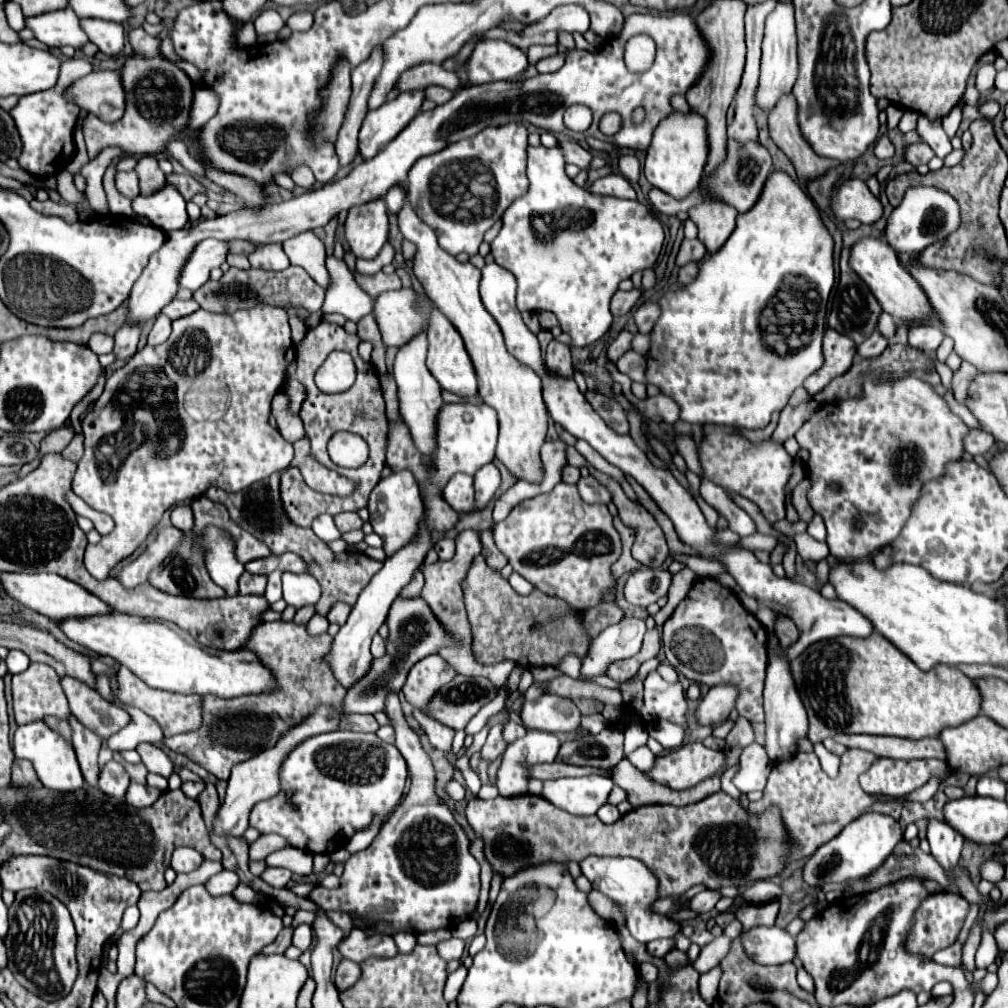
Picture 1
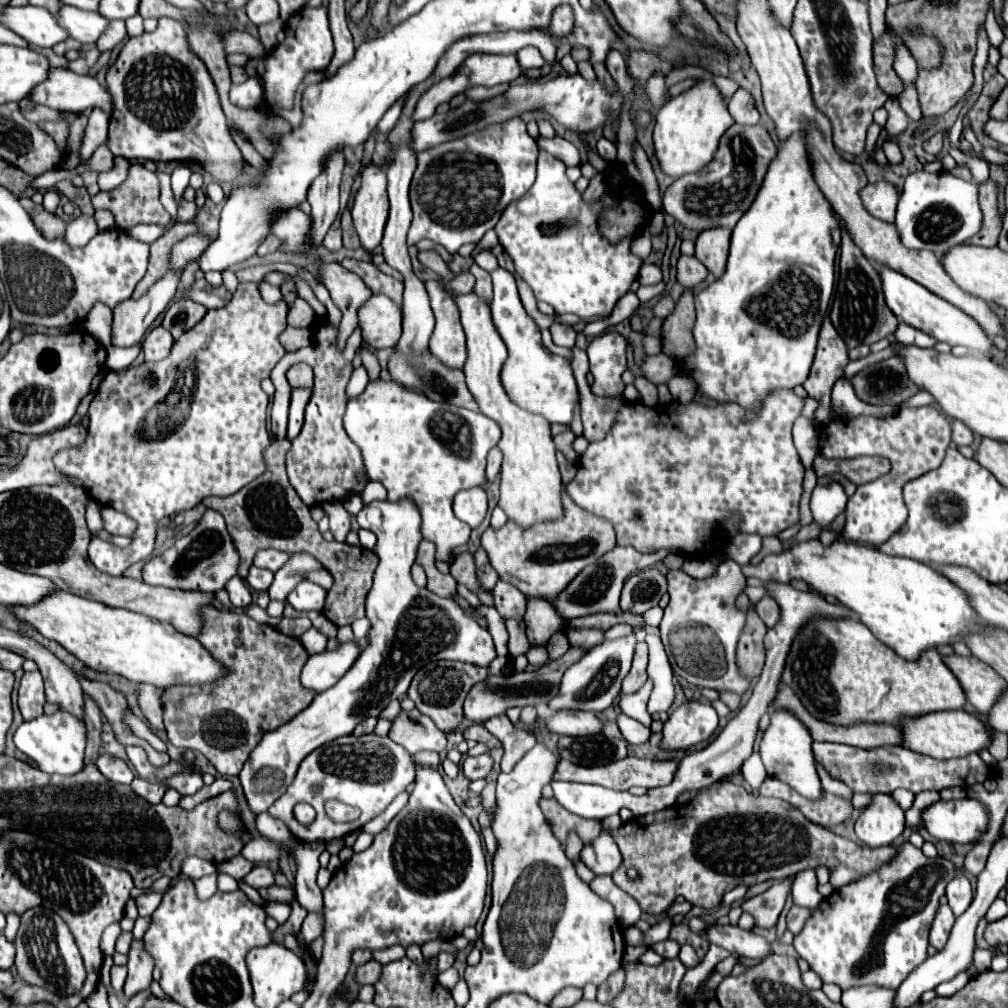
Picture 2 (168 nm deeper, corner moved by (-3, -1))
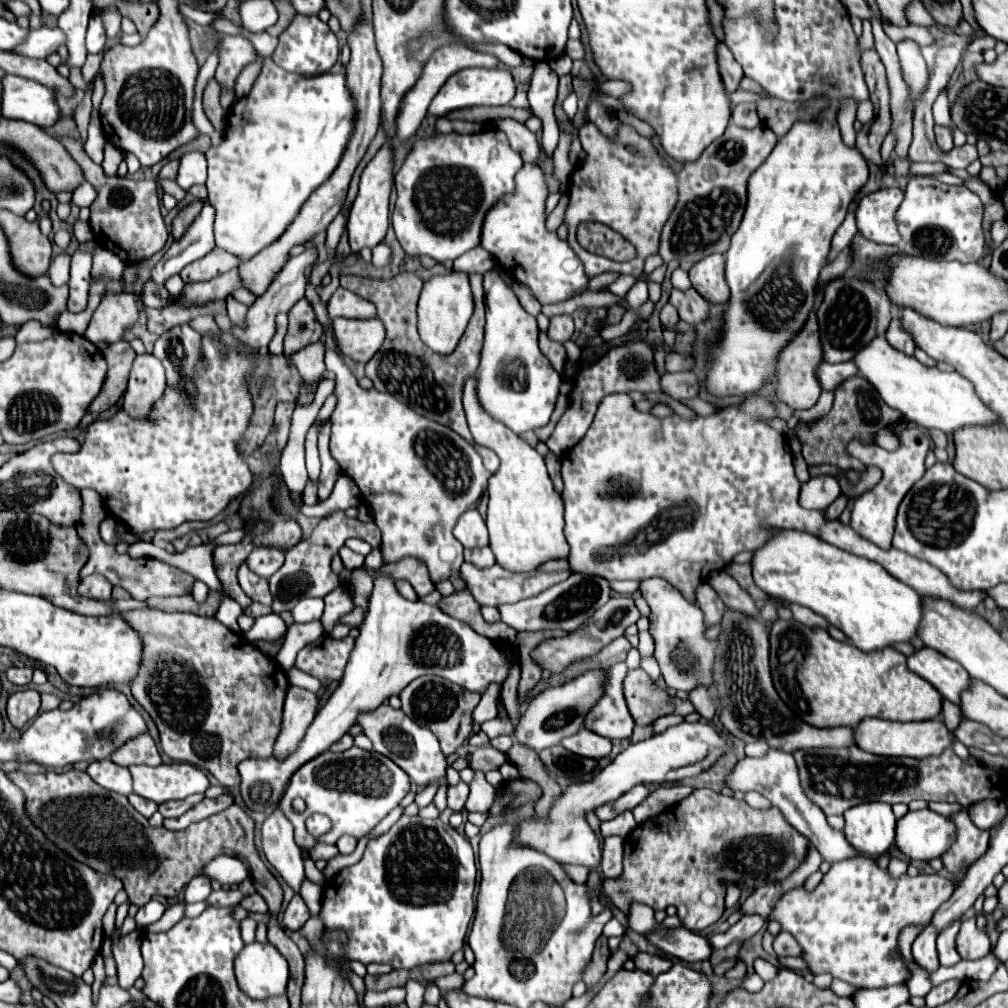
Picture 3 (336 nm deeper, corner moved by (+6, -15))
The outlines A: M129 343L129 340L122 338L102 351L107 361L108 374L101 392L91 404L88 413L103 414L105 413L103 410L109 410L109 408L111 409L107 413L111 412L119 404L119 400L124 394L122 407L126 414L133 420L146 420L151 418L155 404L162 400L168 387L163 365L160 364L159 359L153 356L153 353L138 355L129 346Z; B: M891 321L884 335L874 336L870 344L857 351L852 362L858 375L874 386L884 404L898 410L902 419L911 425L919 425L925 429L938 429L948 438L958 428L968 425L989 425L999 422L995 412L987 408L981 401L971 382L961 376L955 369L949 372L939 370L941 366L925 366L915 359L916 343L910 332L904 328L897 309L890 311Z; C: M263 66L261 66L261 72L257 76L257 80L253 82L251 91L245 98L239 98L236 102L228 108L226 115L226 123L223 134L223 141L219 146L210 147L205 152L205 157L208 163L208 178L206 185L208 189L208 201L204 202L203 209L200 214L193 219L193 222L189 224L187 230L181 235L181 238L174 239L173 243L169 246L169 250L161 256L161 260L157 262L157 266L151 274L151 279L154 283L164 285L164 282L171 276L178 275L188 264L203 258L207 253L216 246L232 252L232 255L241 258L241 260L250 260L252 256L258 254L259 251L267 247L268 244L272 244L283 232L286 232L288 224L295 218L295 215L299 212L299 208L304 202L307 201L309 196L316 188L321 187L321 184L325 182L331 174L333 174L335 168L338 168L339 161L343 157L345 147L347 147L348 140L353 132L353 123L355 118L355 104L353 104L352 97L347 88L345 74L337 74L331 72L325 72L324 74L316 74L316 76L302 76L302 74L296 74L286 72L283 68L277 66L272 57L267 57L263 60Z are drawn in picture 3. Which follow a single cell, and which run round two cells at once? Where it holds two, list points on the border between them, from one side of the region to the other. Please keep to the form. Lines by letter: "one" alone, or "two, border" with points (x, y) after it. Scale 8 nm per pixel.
A: two, border (137, 354), (130, 369), (125, 394)
B: two, border (884, 335), (888, 343), (905, 353), (913, 355)
C: two, border (208, 200), (215, 211), (213, 236), (216, 244)

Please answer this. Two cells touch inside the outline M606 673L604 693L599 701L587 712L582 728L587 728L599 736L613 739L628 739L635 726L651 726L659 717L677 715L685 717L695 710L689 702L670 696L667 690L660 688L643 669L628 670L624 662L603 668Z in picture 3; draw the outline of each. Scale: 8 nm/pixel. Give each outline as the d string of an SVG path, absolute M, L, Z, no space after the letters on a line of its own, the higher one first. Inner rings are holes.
M624 662L603 668L606 673L604 693L587 712L582 728L599 736L613 739L628 739L636 726L624 696L623 682L628 674Z
M643 669L628 670L623 688L629 712L636 726L651 726L659 717L677 715L685 717L695 710L689 702L670 696L660 688Z

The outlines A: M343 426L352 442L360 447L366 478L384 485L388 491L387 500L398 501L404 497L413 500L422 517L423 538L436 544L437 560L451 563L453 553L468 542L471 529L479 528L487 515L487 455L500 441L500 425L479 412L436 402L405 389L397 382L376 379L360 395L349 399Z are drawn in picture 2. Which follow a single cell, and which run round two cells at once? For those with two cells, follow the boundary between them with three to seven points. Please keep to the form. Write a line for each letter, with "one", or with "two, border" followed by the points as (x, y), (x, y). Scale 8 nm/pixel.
A: two, border (484, 487), (472, 486), (461, 489), (452, 499), (453, 513), (470, 529)

